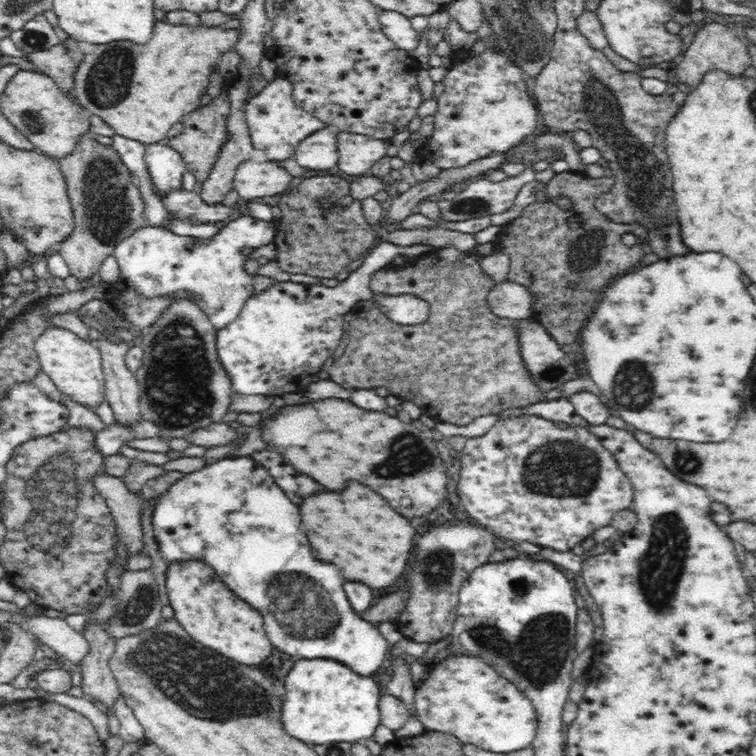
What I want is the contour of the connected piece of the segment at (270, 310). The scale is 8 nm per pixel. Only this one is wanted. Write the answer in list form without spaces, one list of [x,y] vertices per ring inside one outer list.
[[[384,241],[378,246],[371,247],[363,263],[346,280],[335,287],[325,285],[304,284],[293,281],[276,281],[273,286],[260,294],[252,294],[242,305],[240,314],[224,328],[217,330],[217,351],[219,360],[224,369],[228,370],[231,388],[242,394],[268,394],[281,395],[287,392],[301,392],[298,388],[308,386],[310,378],[318,374],[318,368],[332,356],[340,343],[344,331],[344,316],[355,308],[359,300],[373,301],[382,312],[390,317],[391,321],[409,325],[426,321],[429,314],[429,304],[413,296],[374,294],[370,290],[369,282],[374,272],[391,266],[396,258],[411,261],[413,258],[423,256],[434,248],[427,244],[409,244],[402,246],[394,242]]]

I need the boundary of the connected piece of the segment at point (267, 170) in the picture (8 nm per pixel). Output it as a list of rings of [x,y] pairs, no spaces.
[[[250,159],[241,162],[235,170],[233,190],[240,199],[253,199],[281,194],[290,184],[293,176],[278,161],[266,160],[258,163]]]

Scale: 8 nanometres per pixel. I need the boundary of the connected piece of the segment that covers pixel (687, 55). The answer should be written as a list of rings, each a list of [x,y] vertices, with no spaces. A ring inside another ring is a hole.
[[[700,24],[700,30],[695,34],[690,48],[681,56],[682,60],[676,62],[673,70],[676,71],[678,83],[686,86],[699,86],[703,82],[706,72],[722,70],[730,75],[742,75],[752,70],[751,55],[747,51],[747,44],[733,33],[732,25]]]

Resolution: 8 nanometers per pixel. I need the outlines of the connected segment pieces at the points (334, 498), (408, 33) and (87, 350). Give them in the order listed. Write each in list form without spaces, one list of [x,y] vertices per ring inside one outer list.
[[[350,482],[342,494],[322,492],[318,498],[310,498],[306,506],[300,504],[299,510],[314,556],[334,562],[346,580],[360,580],[370,588],[384,588],[392,586],[406,570],[406,556],[412,546],[410,538],[414,536],[410,522],[360,482]]]
[[[379,9],[378,21],[382,31],[400,49],[409,51],[418,44],[418,32],[410,24],[410,20],[402,13],[391,12],[390,9]]]
[[[48,328],[36,340],[34,349],[42,372],[51,378],[54,386],[63,396],[80,404],[82,408],[89,408],[92,411],[105,401],[101,354],[94,344],[78,338],[68,330],[50,330]]]

